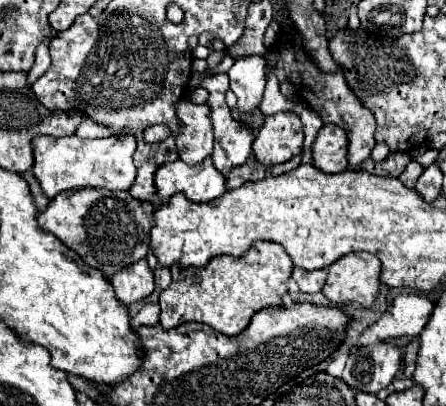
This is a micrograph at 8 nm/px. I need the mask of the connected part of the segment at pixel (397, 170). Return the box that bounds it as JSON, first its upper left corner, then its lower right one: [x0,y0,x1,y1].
[363,153,411,177]

